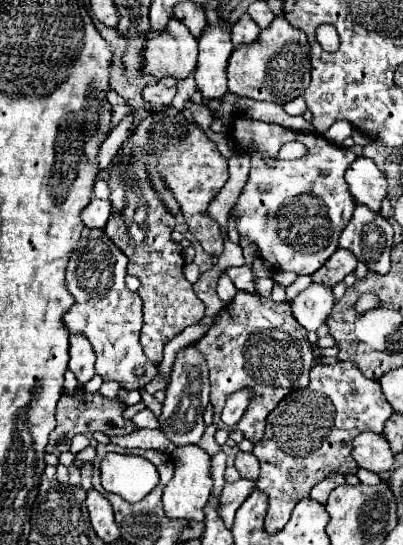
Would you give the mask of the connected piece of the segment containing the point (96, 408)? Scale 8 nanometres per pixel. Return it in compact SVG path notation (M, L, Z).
M84 385L78 387L78 391L74 395L62 395L62 399L58 401L56 407L56 429L50 433L50 441L46 445L46 451L52 455L60 455L64 451L70 449L72 437L78 433L94 433L94 431L102 431L108 437L114 435L128 435L132 433L136 427L132 421L126 421L122 417L122 411L126 409L124 403L120 403L120 399L106 399L100 393L86 393Z

